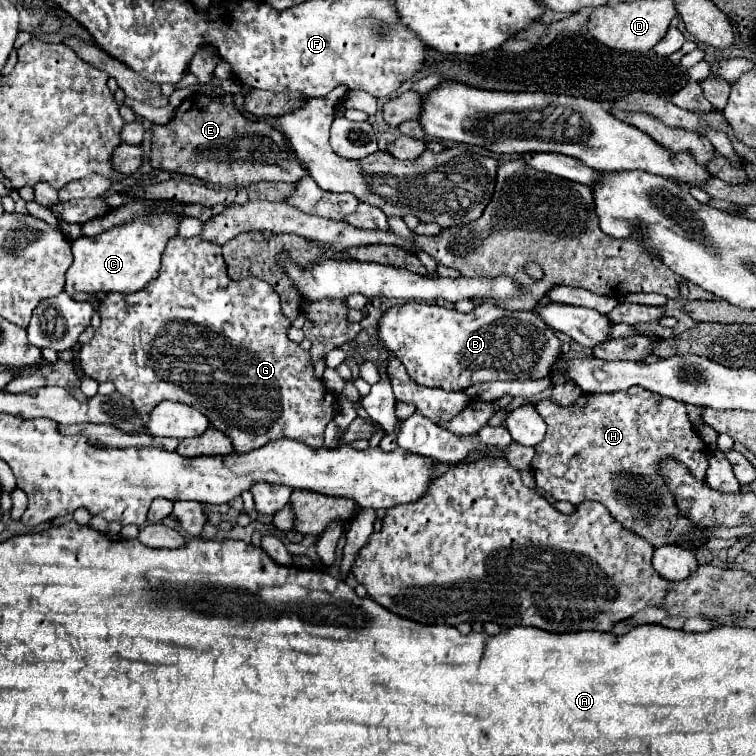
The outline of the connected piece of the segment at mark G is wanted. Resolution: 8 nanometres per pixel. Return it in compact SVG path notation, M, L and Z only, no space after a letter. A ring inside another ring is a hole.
M172 237L166 243L164 255L162 255L162 267L160 267L160 275L156 279L152 279L152 283L148 283L146 287L142 287L136 293L130 295L116 295L116 293L108 293L102 295L102 303L100 303L100 327L94 333L92 341L82 345L80 349L80 365L84 369L84 373L96 381L112 381L116 385L116 391L120 391L120 395L132 399L132 407L134 411L148 415L160 401L168 399L168 401L176 401L176 403L184 403L190 405L194 409L198 409L200 413L204 413L208 417L208 421L212 423L212 427L220 429L224 435L228 435L234 443L234 451L236 453L248 453L252 449L262 447L264 443L272 441L272 439L280 439L280 437L288 437L288 439L296 439L302 441L310 447L322 447L324 445L324 427L326 423L334 417L336 409L336 397L334 393L330 393L324 383L320 379L314 377L314 367L310 365L310 357L308 351L304 351L298 343L288 339L288 329L292 327L292 321L286 319L286 315L282 313L280 307L280 297L276 295L274 287L270 283L264 283L262 279L254 279L254 277L246 277L246 279L238 279L232 281L226 275L226 265L222 259L222 249L214 243L206 243L198 237L192 239L180 239L180 237Z

